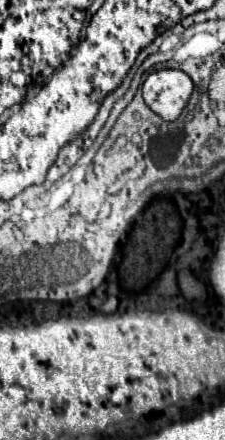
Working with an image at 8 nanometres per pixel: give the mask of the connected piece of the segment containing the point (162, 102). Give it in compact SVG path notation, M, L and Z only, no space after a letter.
M181 70L153 72L143 84L145 104L163 120L173 122L187 106L195 86L193 80Z

